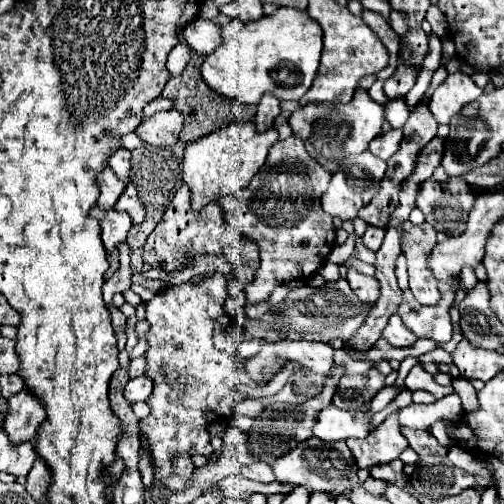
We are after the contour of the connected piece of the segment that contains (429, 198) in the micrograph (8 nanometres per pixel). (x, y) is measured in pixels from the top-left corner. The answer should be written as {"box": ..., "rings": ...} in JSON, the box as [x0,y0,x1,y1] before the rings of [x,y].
{"box":[417,177,475,235],"rings":[[[455,177],[455,183],[439,183],[425,181],[419,191],[417,207],[423,211],[427,223],[435,227],[435,231],[443,231],[447,235],[461,235],[467,225],[467,215],[475,203],[475,195],[471,187]]]}

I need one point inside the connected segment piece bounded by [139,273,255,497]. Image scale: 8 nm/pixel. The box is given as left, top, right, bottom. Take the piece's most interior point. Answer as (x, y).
(191, 360)

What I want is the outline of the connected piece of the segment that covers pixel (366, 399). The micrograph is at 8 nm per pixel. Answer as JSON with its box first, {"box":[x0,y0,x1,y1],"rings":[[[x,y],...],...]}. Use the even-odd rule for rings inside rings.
{"box":[333,375,377,411],"rings":[[[345,375],[339,383],[339,389],[333,397],[333,405],[345,411],[367,411],[377,389],[369,385],[369,379],[363,375]]]}

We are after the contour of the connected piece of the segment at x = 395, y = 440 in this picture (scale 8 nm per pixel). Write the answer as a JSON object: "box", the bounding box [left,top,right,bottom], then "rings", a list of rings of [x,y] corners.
{"box":[347,411,409,469],"rings":[[[397,411],[391,413],[365,439],[347,439],[347,445],[353,451],[355,465],[359,465],[359,469],[371,469],[377,463],[393,461],[403,449],[409,447],[405,435],[401,433]]]}

